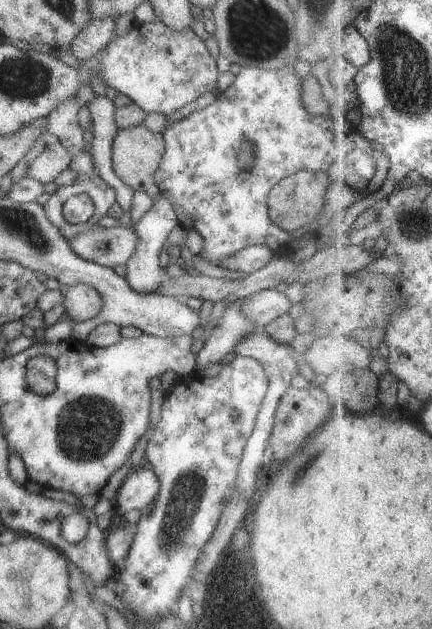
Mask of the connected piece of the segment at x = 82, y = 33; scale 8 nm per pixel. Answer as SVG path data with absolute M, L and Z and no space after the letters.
M105 17L101 20L88 20L86 27L82 28L68 45L72 57L79 62L96 55L114 37L114 19Z

